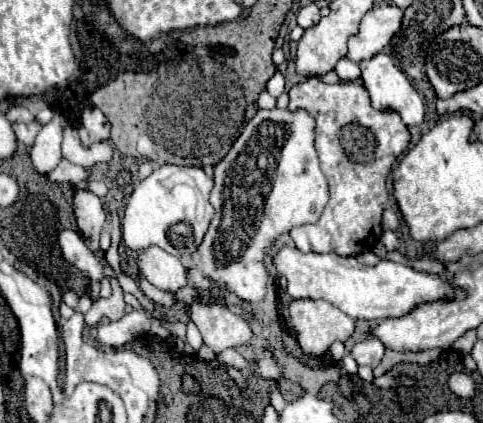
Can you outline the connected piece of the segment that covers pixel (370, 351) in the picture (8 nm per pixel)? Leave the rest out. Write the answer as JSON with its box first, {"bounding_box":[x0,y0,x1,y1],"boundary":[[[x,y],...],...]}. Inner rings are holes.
{"bounding_box":[350,340,384,366],"boundary":[[[362,340],[358,344],[354,344],[354,348],[350,350],[350,354],[354,356],[354,360],[358,364],[366,364],[366,366],[378,366],[382,356],[384,356],[384,344],[380,344],[378,340]]]}

